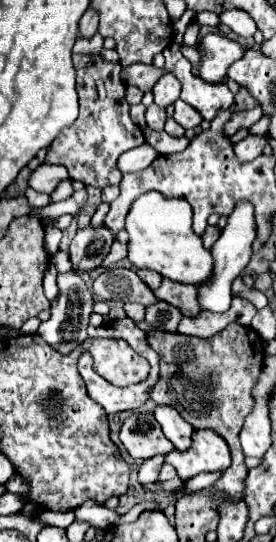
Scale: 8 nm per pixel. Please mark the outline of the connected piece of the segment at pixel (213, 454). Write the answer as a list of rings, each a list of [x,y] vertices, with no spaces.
[[[197,430],[193,434],[193,446],[187,452],[169,452],[167,464],[177,470],[181,480],[191,480],[201,472],[227,470],[231,464],[231,454],[225,442],[215,442],[213,430]]]

